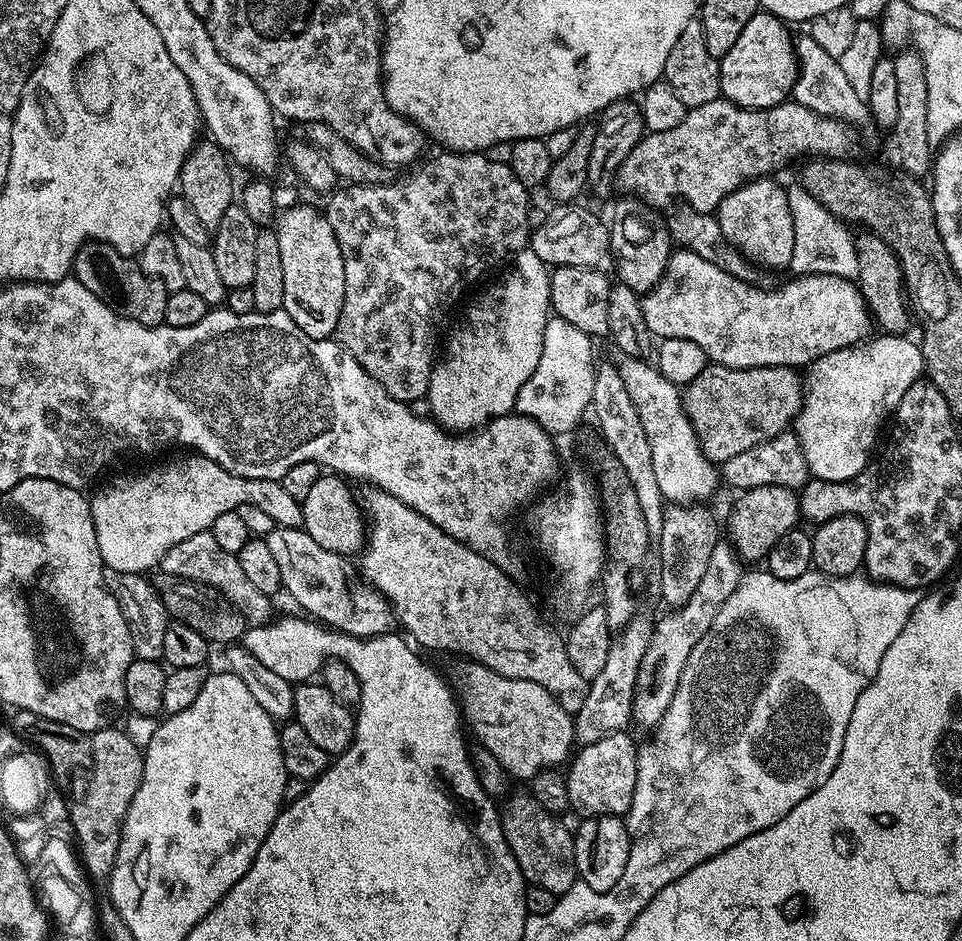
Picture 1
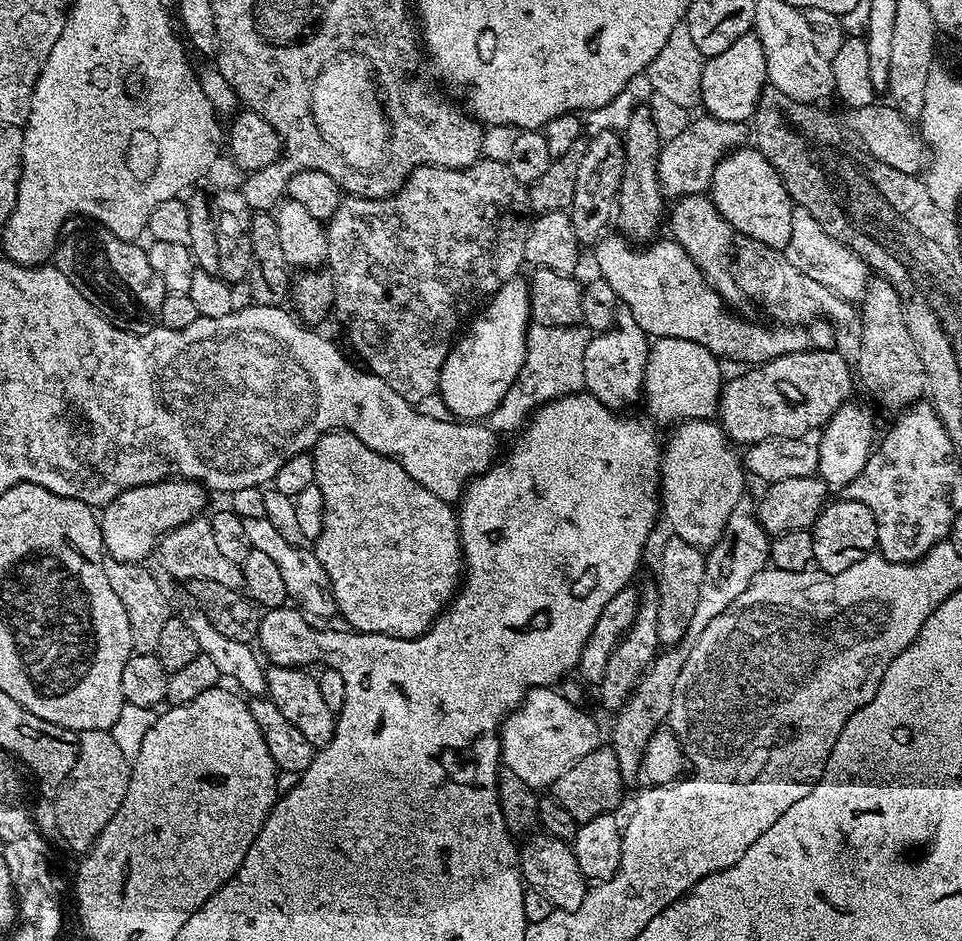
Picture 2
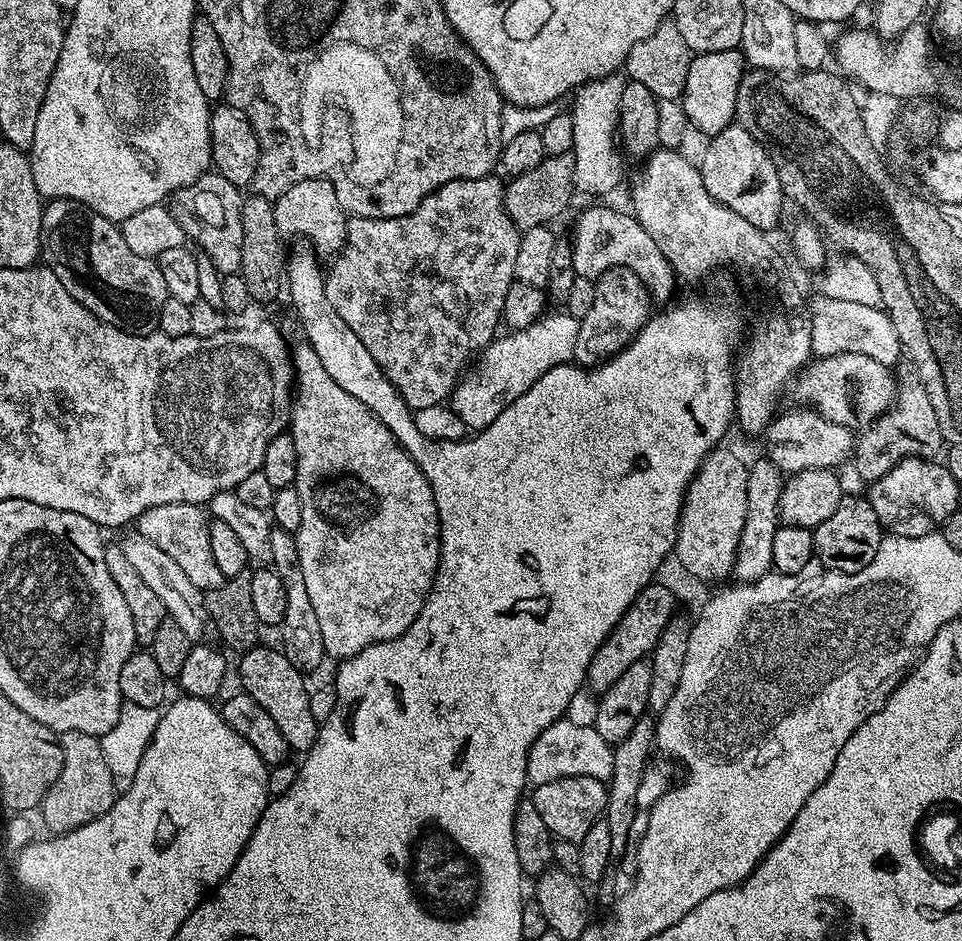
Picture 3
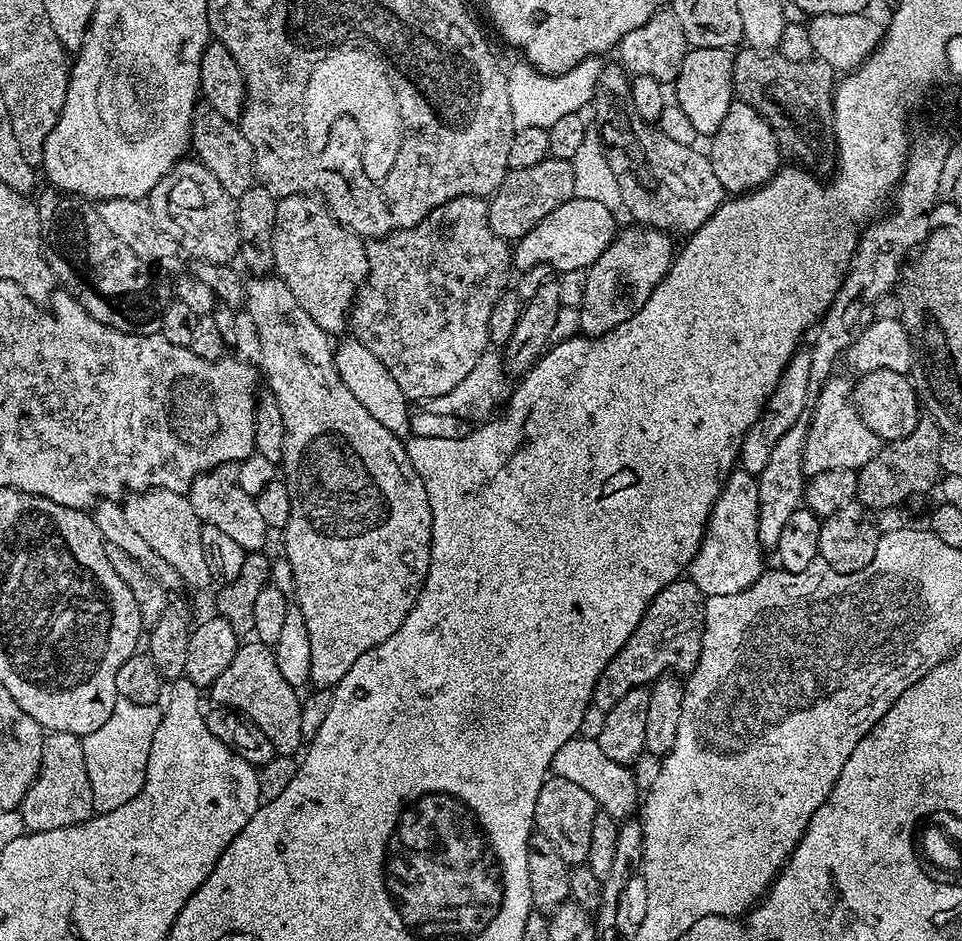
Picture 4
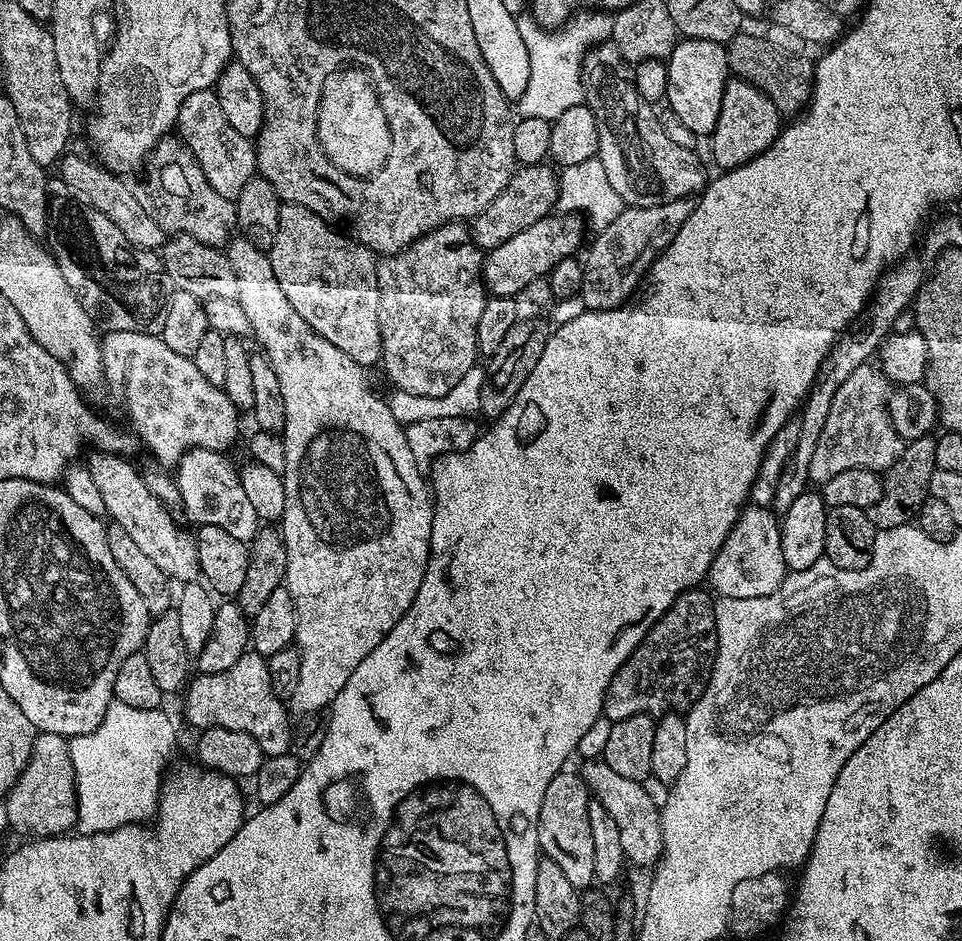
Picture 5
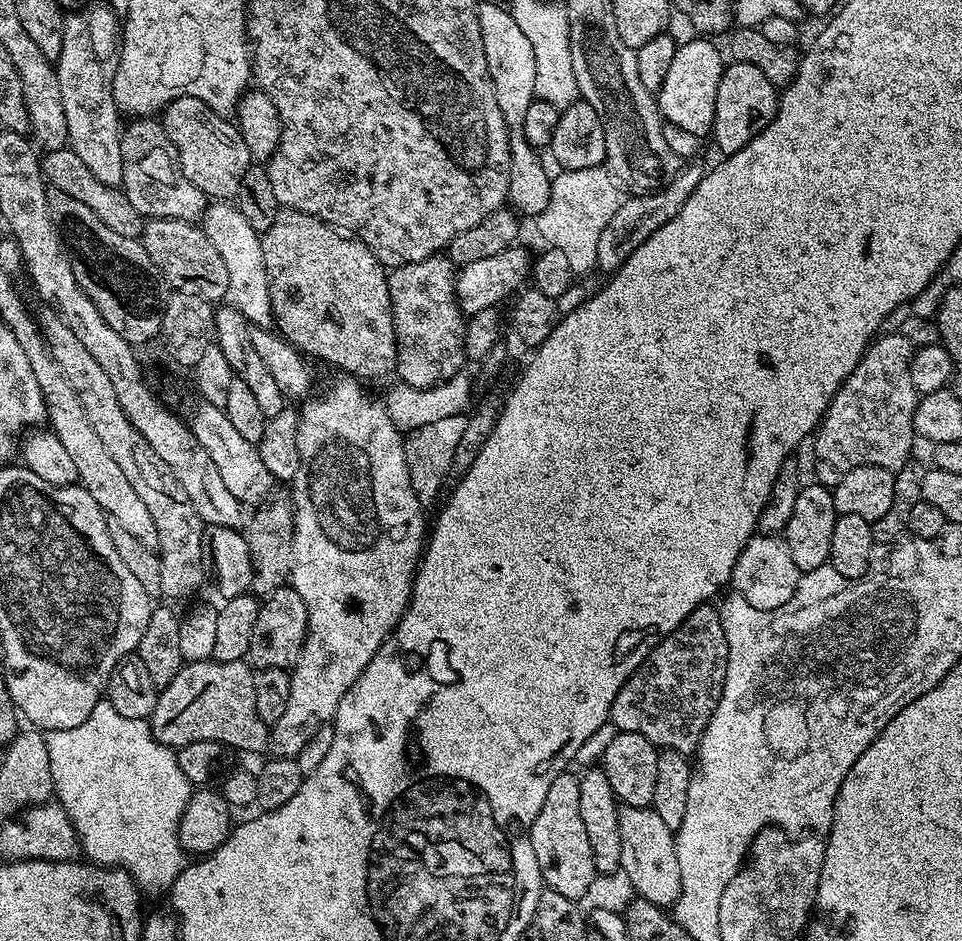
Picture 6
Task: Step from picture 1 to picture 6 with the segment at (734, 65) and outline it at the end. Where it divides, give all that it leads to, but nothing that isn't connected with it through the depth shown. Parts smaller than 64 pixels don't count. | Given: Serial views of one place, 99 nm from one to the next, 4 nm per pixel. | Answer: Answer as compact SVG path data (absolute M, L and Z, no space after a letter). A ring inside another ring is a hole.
M696 38L677 43L674 59L670 62L670 70L666 73L666 82L662 82L658 93L660 115L667 123L678 126L701 138L712 131L714 122L714 102L718 102L718 82L722 82L722 74L726 60L711 44L711 39Z

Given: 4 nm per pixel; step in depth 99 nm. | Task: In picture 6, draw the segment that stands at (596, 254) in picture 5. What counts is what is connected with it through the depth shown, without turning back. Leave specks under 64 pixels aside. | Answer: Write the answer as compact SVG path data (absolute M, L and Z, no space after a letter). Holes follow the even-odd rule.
M700 162L685 163L681 167L680 173L665 188L660 188L656 192L632 194L621 199L614 218L610 218L610 222L606 222L606 230L602 230L602 238L598 238L596 266L601 273L603 271L604 274L616 272L624 265L626 258L630 258L630 254L634 254L634 250L638 246L642 246L642 242L646 242L646 238L650 238L650 234L654 234L654 230L666 226L666 222L670 222L670 218L674 218L678 214L678 210L682 210L686 198L690 198L690 194L694 194L694 186L698 186L698 182L706 171L705 165L696 163Z

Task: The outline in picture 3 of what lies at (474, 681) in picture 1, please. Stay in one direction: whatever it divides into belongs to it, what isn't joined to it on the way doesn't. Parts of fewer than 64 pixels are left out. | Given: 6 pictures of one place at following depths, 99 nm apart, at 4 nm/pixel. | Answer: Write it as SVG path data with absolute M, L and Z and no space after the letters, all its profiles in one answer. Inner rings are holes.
M561 718L555 720L530 746L530 754L526 762L526 774L528 784L535 786L554 782L558 778L574 778L575 776L585 776L586 778L596 778L603 782L611 781L614 770L613 745L598 734L598 730L591 723L579 724L576 720Z

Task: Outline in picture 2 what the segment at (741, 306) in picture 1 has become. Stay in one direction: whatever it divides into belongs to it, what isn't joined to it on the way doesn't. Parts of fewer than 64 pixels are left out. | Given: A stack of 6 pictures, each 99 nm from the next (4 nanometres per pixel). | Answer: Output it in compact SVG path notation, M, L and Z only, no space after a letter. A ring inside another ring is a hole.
M619 234L604 238L594 248L599 275L610 282L619 303L649 338L686 338L698 342L698 346L706 346L717 358L729 356L732 360L745 360L748 366L765 364L782 354L809 351L810 345L816 350L828 350L835 345L832 344L836 340L833 325L824 318L812 321L807 327L767 328L728 312L725 297L704 277L694 258L671 238L657 239L639 250L634 250ZM808 340L812 344L808 344Z

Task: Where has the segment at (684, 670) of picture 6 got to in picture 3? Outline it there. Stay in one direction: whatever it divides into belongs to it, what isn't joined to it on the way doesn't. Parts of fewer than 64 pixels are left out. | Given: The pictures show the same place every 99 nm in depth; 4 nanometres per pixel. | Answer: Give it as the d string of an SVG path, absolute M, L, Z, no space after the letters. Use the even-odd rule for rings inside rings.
M659 582L647 584L638 594L638 598L634 598L626 614L622 614L622 618L614 626L612 633L604 639L602 646L598 646L594 658L590 658L587 691L603 694L610 690L610 686L614 686L614 682L618 682L618 678L622 678L622 674L626 674L626 670L630 670L630 666L634 666L634 662L651 657L658 638L662 638L662 630L666 630L677 610L676 596L666 585Z

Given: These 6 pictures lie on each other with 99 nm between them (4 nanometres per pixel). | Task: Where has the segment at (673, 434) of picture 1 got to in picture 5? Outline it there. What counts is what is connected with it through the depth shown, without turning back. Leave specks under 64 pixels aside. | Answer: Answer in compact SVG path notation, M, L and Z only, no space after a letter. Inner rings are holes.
M749 503L740 511L738 522L730 530L726 542L722 542L708 571L707 583L712 583L711 591L717 597L745 600L774 594L785 575L780 520L777 513L772 508L759 508L757 504Z

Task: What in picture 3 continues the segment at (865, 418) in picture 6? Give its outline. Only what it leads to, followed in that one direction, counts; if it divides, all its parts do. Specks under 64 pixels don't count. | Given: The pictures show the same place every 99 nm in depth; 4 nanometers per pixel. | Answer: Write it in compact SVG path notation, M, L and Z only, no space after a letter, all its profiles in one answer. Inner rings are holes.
M807 406L796 408L794 412L781 411L768 424L768 429L765 430L762 437L762 443L768 447L767 459L772 460L774 466L778 466L785 474L815 468L839 469L839 464L847 456L849 459L853 455L853 429L842 426L838 422L830 422Z

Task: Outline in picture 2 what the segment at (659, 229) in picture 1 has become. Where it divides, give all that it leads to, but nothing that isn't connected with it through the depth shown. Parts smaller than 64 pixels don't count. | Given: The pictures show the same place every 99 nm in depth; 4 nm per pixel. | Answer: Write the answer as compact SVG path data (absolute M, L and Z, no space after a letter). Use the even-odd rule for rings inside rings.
M647 106L638 107L632 111L627 126L622 129L622 139L624 144L625 168L622 174L621 186L617 192L614 224L620 227L617 228L619 235L623 236L625 240L636 246L644 246L657 239L658 233L656 231L659 230L660 224L662 228L666 220L666 204L664 208L666 197L660 187L660 179L656 173L662 141L658 130L654 127L654 118L650 118L650 110Z

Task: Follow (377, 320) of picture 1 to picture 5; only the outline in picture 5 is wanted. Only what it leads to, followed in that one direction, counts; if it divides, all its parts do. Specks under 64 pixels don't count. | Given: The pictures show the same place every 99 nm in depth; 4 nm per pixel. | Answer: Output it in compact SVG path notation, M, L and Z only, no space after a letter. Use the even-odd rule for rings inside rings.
M460 222L435 228L401 252L384 256L377 263L382 369L389 381L400 380L404 390L408 388L406 394L424 392L422 398L442 398L440 392L450 394L463 375L476 366L479 357L478 322L486 299L481 272L481 249L473 243L469 229Z

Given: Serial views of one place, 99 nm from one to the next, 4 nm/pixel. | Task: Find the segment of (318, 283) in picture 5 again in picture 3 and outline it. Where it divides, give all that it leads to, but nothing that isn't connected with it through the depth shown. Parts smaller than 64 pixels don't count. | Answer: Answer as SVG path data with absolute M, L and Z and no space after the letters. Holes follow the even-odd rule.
M329 180L298 182L274 202L274 222L278 222L281 237L303 238L311 243L312 249L321 258L335 258L340 255L344 249L349 219L349 214L338 202L338 194Z

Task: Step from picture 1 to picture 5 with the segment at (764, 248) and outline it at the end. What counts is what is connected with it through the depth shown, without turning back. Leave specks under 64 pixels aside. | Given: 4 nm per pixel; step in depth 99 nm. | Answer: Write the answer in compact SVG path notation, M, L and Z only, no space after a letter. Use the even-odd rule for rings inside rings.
M739 78L728 79L722 94L722 110L718 110L718 126L714 126L710 137L712 160L717 169L736 168L747 160L753 160L780 137L781 127L782 113L761 88Z

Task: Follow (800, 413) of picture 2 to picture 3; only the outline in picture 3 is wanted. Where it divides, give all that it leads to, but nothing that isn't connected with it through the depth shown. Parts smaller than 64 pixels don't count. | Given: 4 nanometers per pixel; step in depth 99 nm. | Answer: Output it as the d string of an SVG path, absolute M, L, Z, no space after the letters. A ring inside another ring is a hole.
M834 354L821 356L804 365L794 377L796 396L801 405L817 412L830 422L838 422L853 430L863 430L872 425L882 413L892 407L896 398L896 378L891 367L876 362L874 358L866 358L866 354Z

